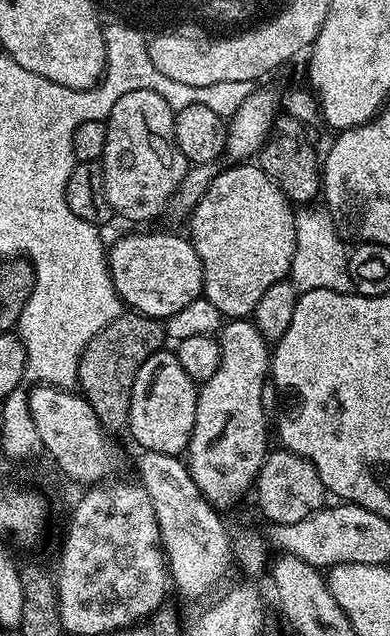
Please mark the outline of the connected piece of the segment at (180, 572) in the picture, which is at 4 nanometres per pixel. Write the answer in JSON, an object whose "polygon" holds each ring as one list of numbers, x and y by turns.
{"polygon":[[145,450,139,451,137,479,148,490,148,498,152,498,152,510,156,510,158,532,162,535,162,550,168,565,168,576,178,587,178,592,190,604,198,604,205,596,214,596,222,588,226,575,230,572,230,564,235,563,231,533,226,533,226,524,221,520,219,509,213,508,196,486,185,459,172,454,156,454]]}

